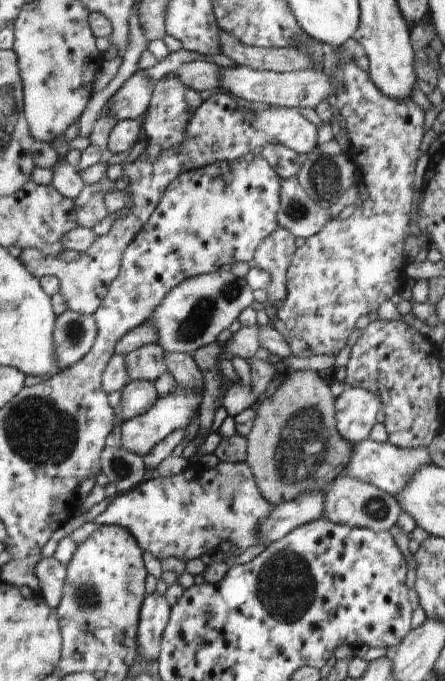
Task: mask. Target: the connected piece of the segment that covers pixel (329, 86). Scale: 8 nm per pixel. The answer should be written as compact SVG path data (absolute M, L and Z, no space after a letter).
M243 66L220 67L220 90L268 107L316 108L326 96L336 96L334 82L324 72L312 68L292 72L257 71Z

